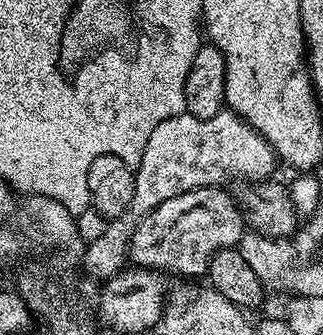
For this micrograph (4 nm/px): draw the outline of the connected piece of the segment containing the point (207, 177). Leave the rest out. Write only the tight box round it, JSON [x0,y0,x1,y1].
[129,109,277,220]

